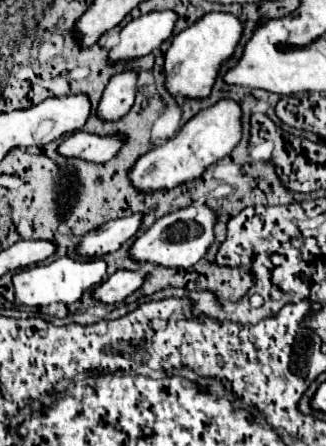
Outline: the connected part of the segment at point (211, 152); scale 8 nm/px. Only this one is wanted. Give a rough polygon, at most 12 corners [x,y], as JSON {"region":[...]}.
{"region":[[233,100],[193,116],[129,170],[141,194],[199,178],[241,140]]}

